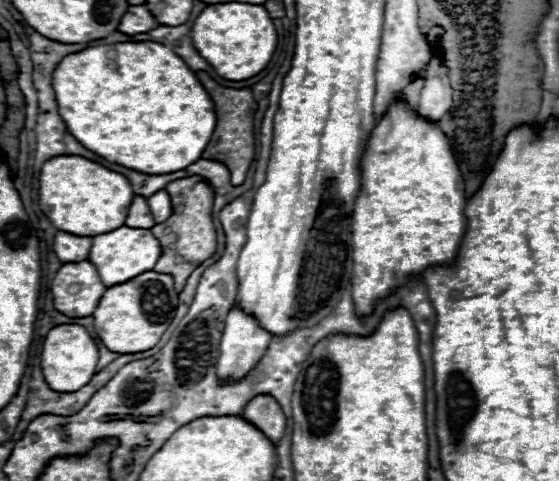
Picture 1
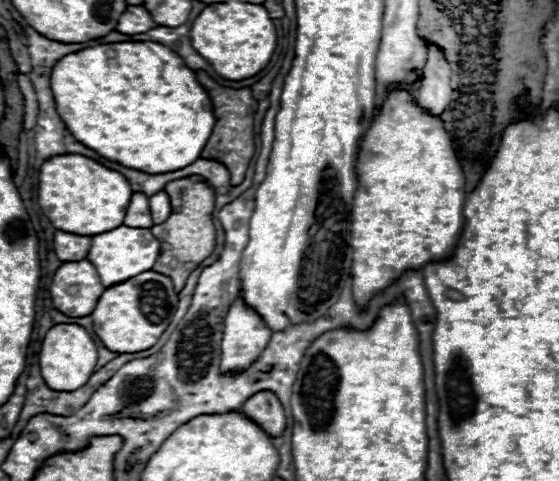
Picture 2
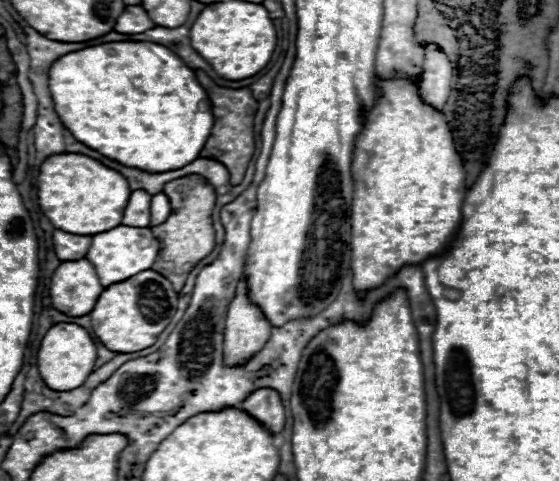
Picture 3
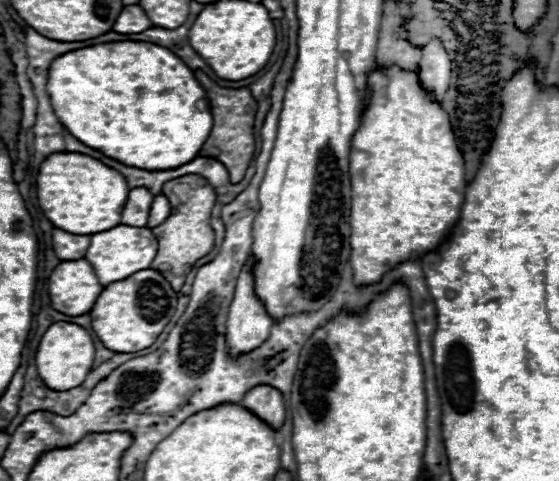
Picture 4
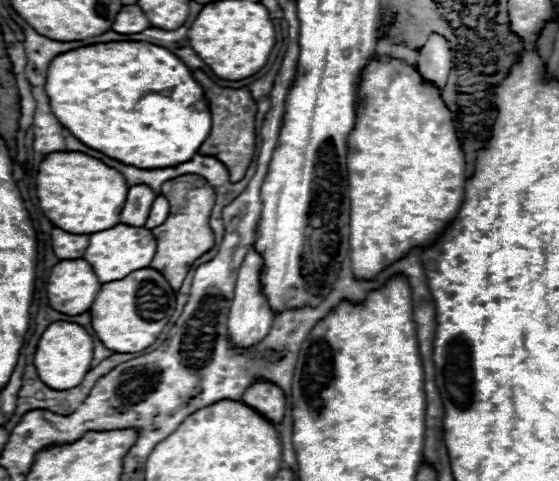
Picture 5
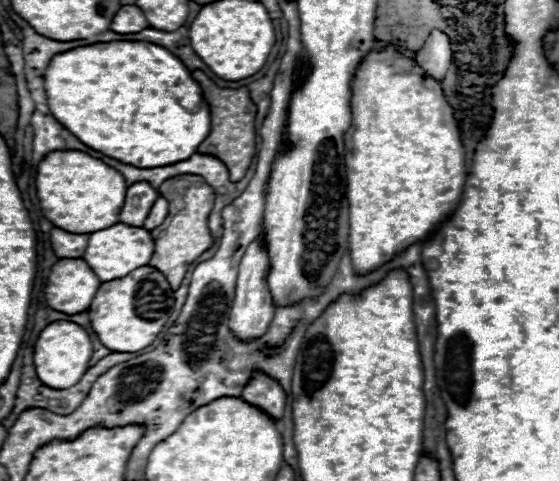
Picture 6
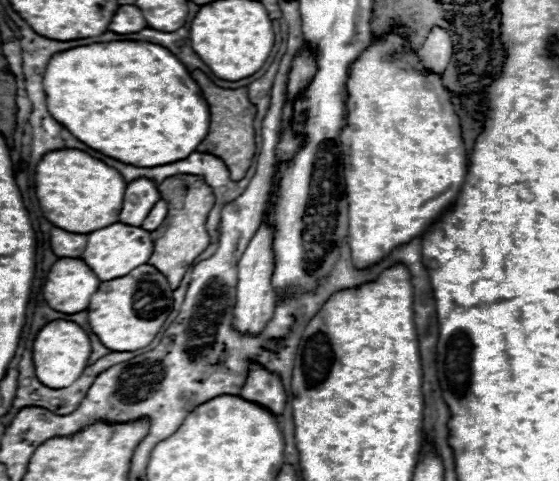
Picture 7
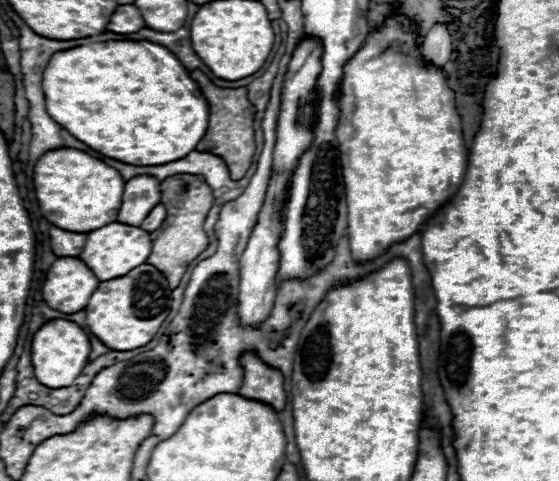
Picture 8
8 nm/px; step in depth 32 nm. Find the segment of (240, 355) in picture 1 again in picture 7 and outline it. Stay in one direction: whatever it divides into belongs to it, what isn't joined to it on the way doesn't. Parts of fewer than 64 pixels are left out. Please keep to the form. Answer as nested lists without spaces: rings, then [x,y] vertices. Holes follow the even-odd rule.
[[[264,222],[256,236],[250,240],[246,252],[242,254],[238,262],[238,286],[236,286],[236,304],[234,304],[234,330],[242,334],[258,334],[264,330],[266,322],[270,320],[274,306],[276,306],[276,296],[270,286],[270,276],[274,270],[274,256],[272,256],[272,242],[270,242],[270,228]]]

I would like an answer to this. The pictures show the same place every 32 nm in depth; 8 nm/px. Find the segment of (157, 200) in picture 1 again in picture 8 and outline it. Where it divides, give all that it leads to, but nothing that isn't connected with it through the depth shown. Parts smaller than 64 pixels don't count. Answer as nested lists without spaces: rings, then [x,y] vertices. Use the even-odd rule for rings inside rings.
[[[160,202],[160,204],[156,204],[156,208],[146,216],[146,220],[140,224],[140,228],[142,228],[142,230],[148,230],[148,232],[154,232],[156,228],[160,228],[160,224],[162,224],[164,218],[166,218],[166,208],[164,208],[164,204]]]

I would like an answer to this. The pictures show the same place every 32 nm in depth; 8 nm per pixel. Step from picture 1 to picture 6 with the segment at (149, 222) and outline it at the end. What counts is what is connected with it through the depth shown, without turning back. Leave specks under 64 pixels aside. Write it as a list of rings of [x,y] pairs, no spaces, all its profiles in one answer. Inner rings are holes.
[[[136,182],[128,186],[124,208],[120,210],[120,222],[130,226],[142,226],[156,198],[158,198],[158,192],[148,182]]]

